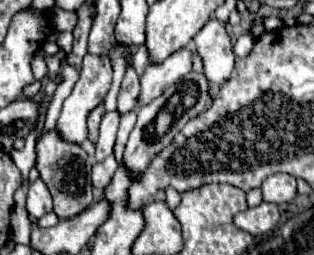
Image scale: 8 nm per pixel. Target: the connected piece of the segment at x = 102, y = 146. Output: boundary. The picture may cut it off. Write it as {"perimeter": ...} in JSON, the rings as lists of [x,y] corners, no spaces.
{"perimeter":[[[114,109],[114,111],[110,111],[110,113],[104,113],[102,125],[100,125],[100,139],[98,139],[98,143],[96,143],[96,161],[102,161],[102,159],[106,159],[106,155],[112,153],[120,117],[122,117],[122,115],[118,113],[118,109]]]}

